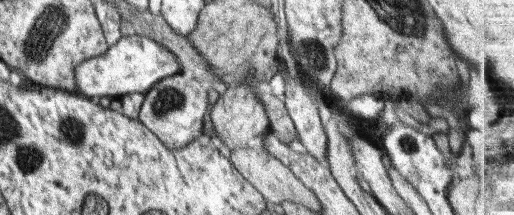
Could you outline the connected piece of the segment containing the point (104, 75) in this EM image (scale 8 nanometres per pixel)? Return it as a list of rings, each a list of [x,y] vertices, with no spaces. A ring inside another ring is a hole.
[[[133,30],[128,36],[120,37],[116,44],[110,45],[103,55],[92,57],[76,66],[74,78],[77,94],[97,101],[102,96],[119,98],[128,93],[147,93],[157,82],[179,74],[180,70],[178,58],[166,46]]]

